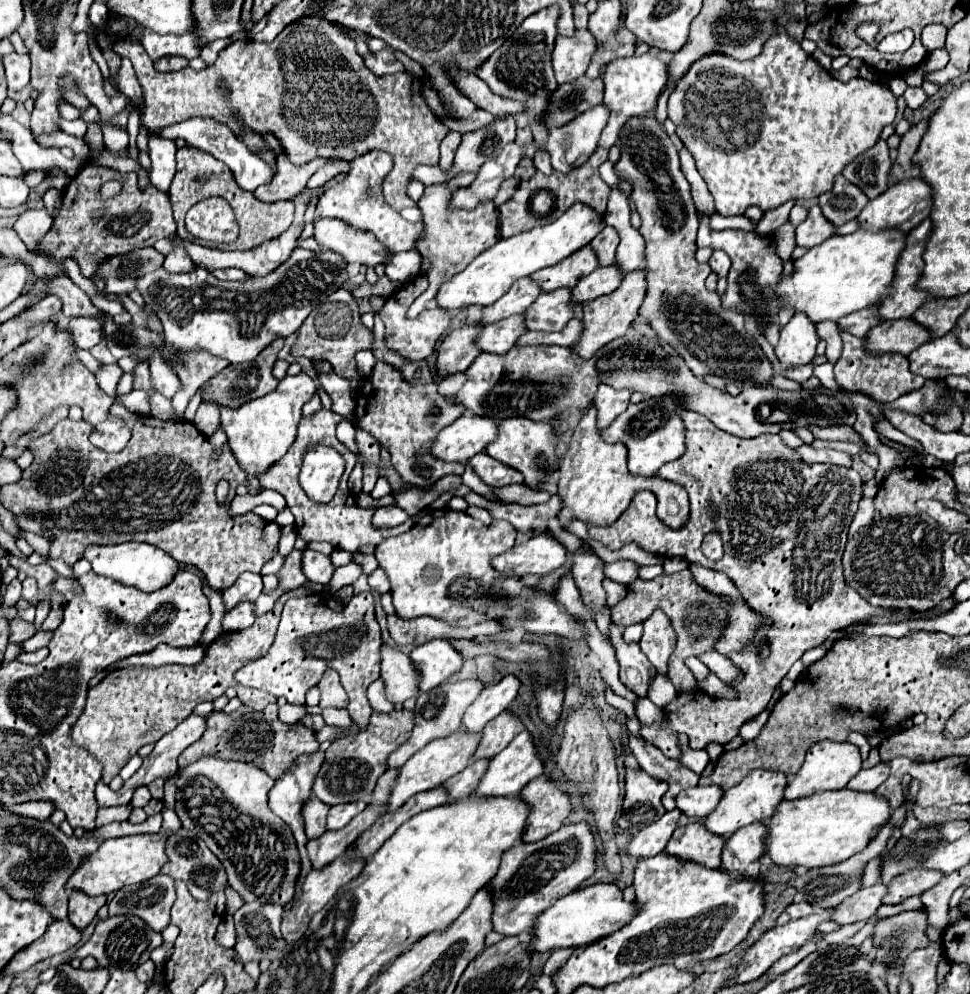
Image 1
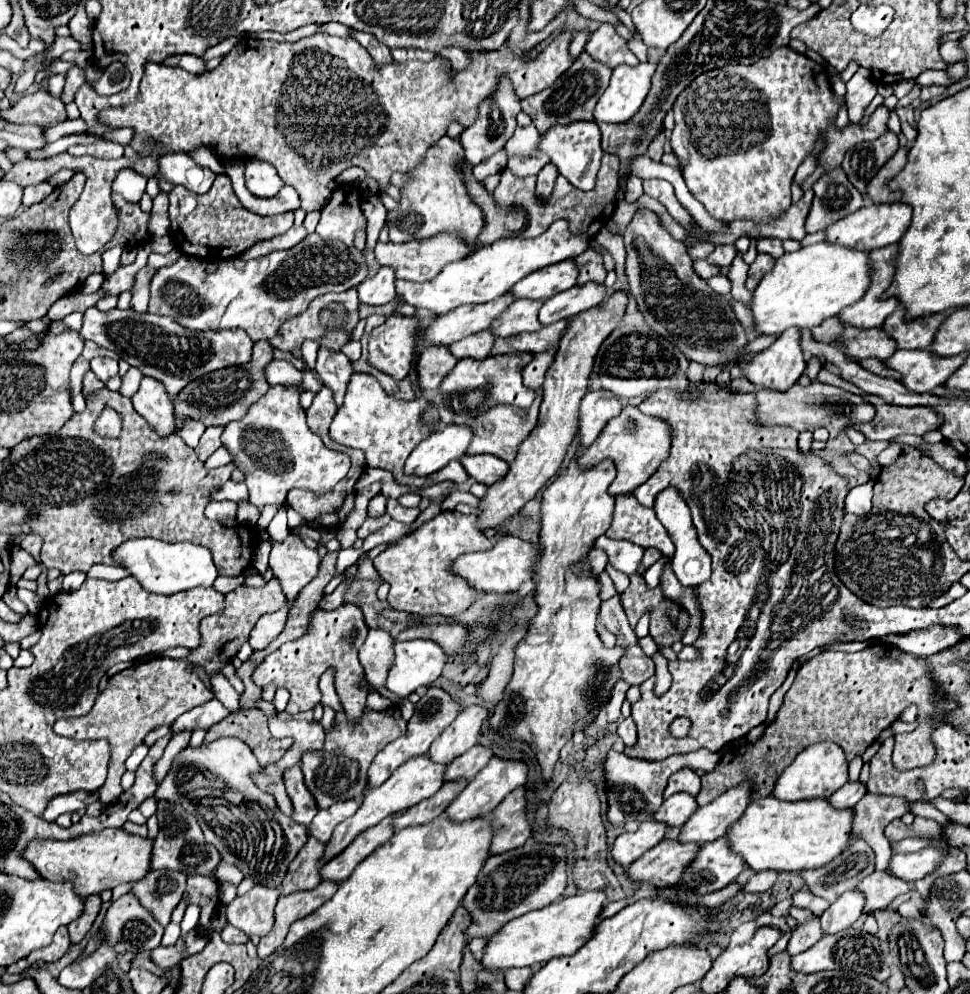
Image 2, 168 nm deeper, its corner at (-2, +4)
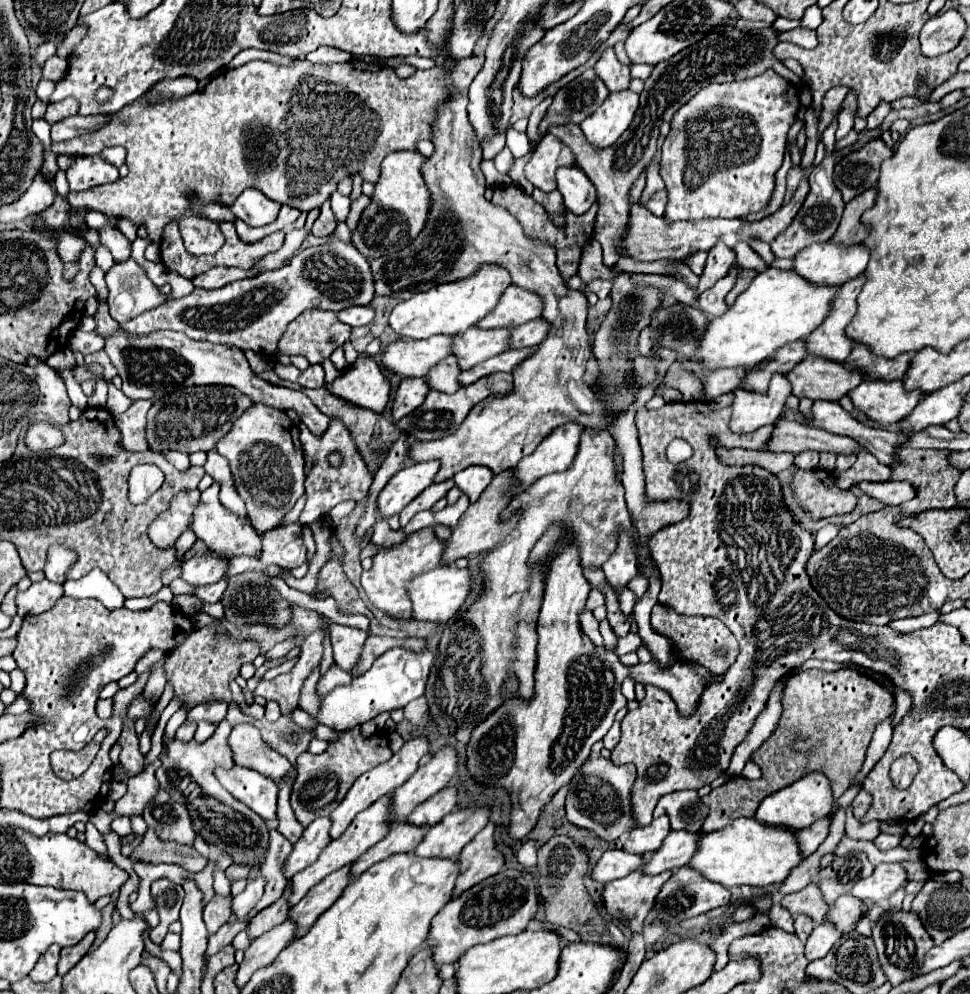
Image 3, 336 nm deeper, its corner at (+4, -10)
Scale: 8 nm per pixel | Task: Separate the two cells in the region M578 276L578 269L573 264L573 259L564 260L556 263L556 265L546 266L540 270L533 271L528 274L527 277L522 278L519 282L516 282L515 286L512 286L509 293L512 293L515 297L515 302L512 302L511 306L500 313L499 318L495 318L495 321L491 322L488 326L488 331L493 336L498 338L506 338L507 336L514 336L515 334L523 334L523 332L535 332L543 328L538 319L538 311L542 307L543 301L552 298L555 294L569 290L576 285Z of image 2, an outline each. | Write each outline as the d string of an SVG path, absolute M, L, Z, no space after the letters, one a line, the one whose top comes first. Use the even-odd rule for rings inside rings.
M573 259L564 260L556 265L546 266L533 271L512 286L515 300L542 300L546 301L555 294L569 290L576 285L578 269L573 264Z
M515 300L503 313L500 313L499 318L491 322L487 330L496 339L541 330L543 326L539 322L538 311L542 304L542 300Z

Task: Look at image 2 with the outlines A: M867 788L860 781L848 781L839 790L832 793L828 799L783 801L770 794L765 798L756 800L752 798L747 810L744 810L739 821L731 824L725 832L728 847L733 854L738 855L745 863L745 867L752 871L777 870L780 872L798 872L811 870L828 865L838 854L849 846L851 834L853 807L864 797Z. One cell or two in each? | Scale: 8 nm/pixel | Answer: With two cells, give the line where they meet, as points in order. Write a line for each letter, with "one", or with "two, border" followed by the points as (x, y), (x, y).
A: two, border (827, 799), (837, 809), (852, 809)

